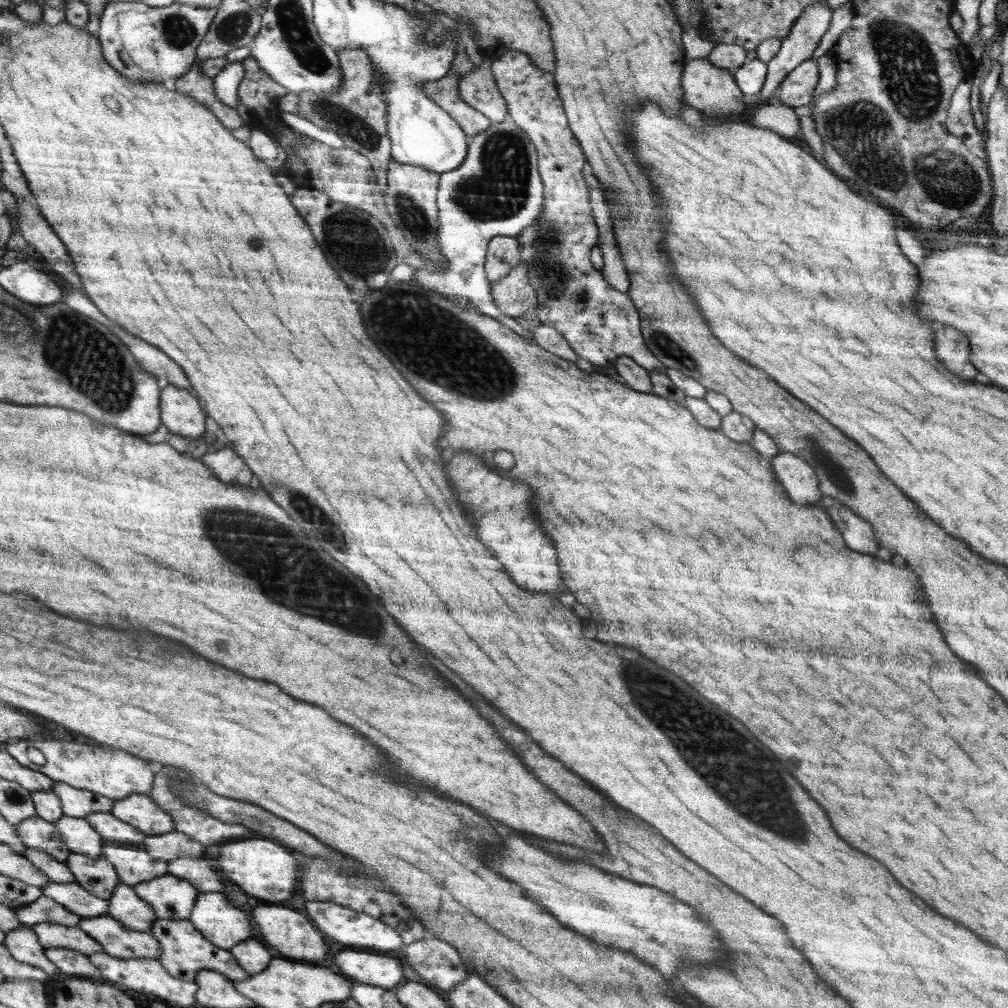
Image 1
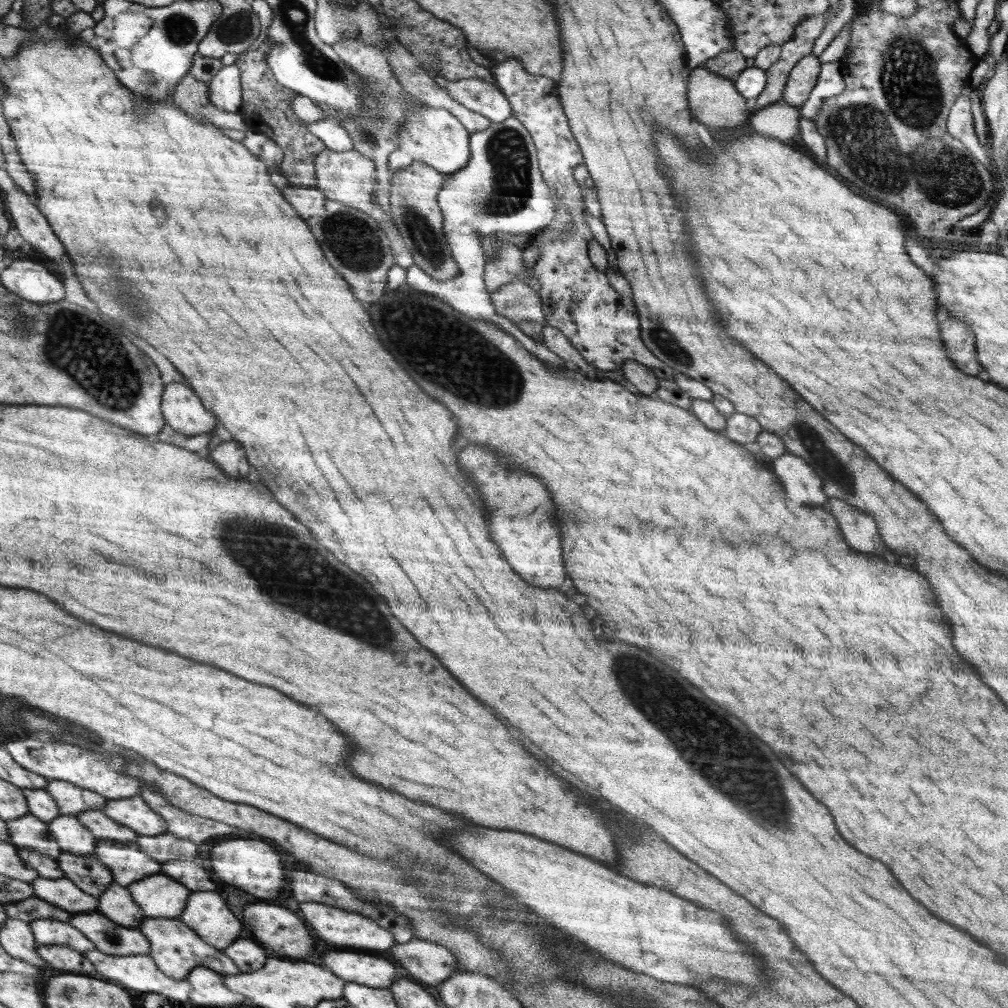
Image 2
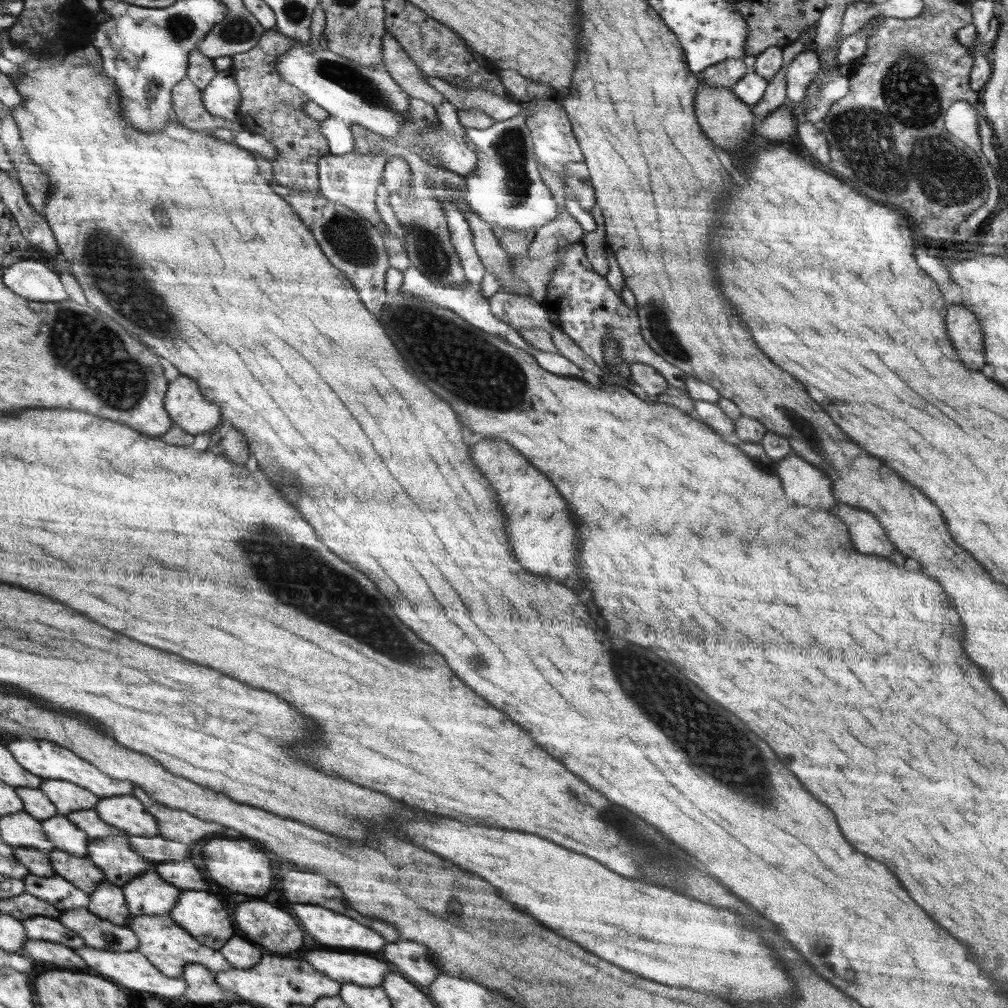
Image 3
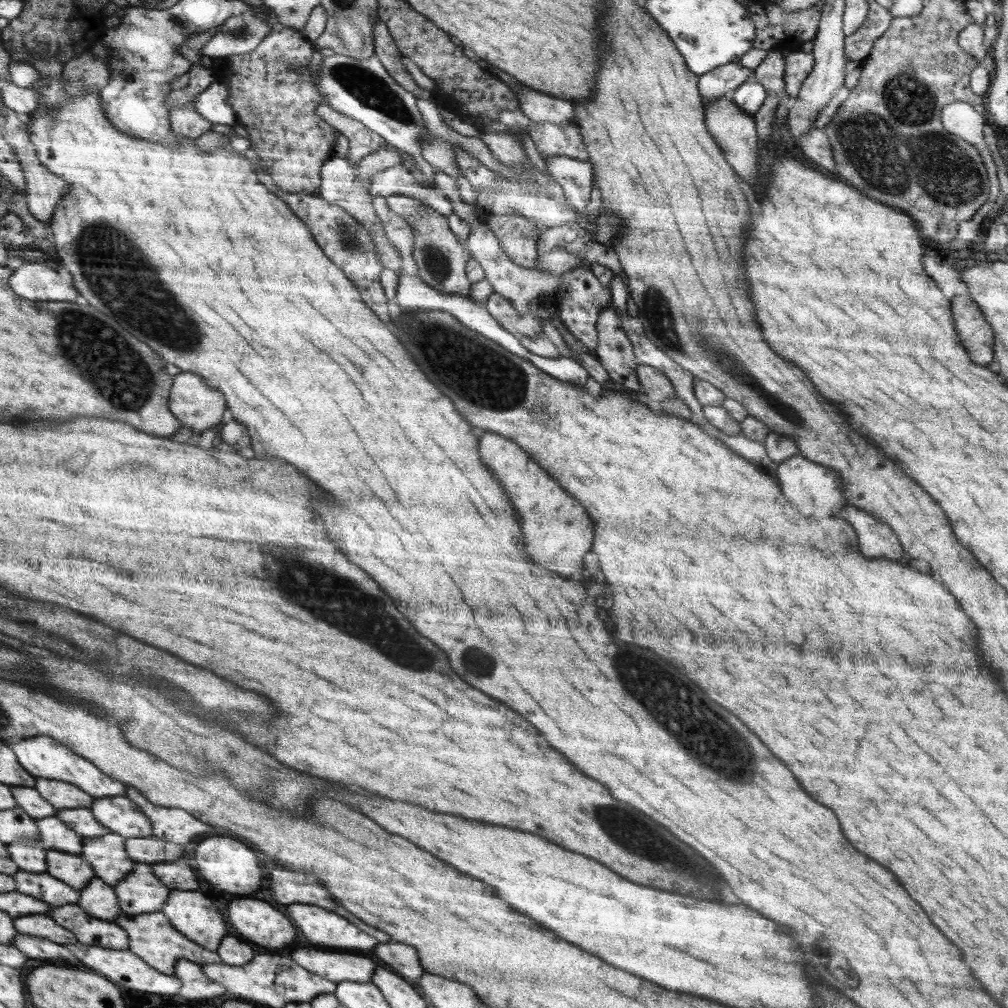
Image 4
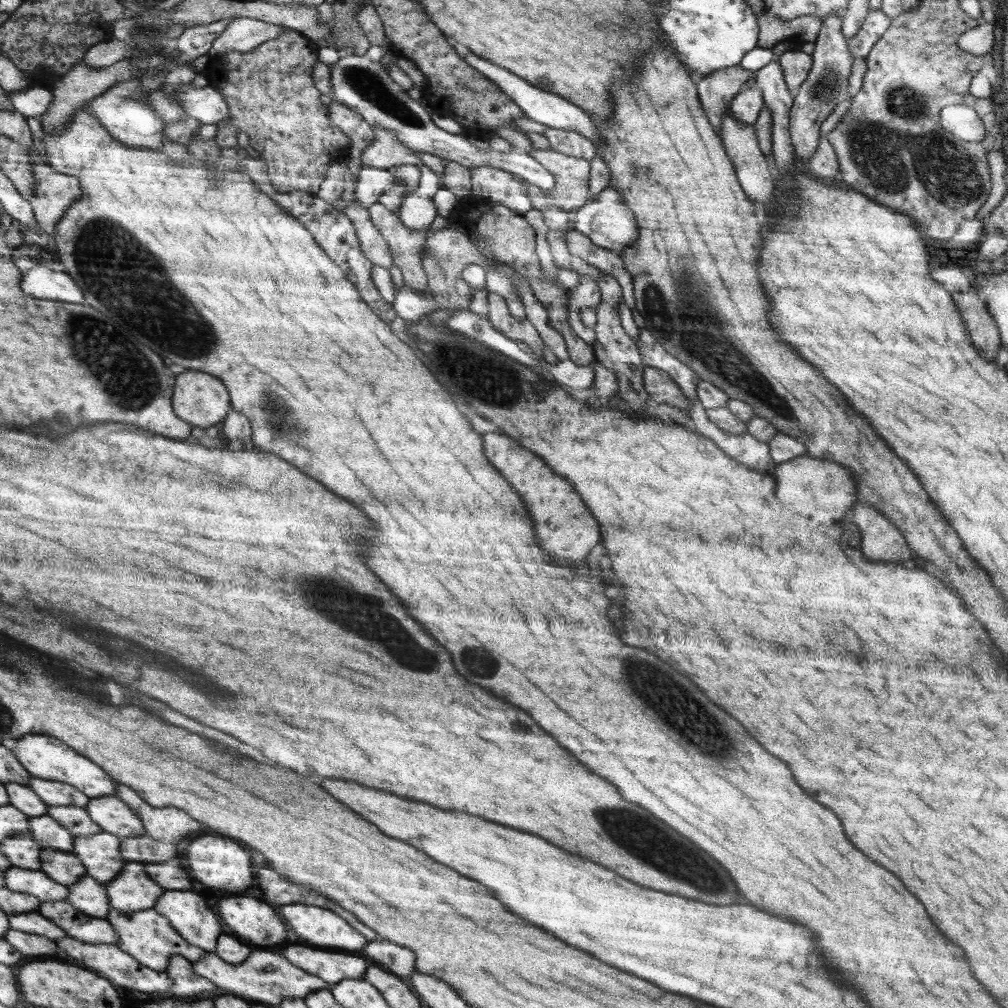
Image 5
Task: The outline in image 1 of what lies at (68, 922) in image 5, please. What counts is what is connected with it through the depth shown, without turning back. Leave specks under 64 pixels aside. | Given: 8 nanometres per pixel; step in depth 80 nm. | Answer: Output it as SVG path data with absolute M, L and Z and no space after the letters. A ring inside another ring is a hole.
M110 915L83 917L77 927L96 939L105 953L116 958L156 959L162 955L162 944L152 933L130 929Z

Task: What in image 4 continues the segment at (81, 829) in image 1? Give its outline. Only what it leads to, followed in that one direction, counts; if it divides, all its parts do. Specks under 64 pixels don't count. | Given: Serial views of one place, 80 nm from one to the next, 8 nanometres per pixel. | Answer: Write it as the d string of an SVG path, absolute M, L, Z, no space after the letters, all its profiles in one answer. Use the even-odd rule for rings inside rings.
M52 815L36 820L43 836L41 845L44 850L54 849L80 855L83 850L84 836L75 832L71 826L64 824L58 816Z

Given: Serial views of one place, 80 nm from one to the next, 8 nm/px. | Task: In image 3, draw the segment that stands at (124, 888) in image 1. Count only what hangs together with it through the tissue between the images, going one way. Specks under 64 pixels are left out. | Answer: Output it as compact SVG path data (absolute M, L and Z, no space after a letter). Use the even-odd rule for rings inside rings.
M104 880L91 893L89 895L91 903L88 904L87 909L96 916L124 926L132 917L131 911L128 909L127 896L119 885Z

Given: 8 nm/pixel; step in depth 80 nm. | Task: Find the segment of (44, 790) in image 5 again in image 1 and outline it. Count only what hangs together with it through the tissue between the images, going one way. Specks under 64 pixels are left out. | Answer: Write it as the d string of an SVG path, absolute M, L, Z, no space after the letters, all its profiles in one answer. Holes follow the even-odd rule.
M60 781L54 783L51 792L60 798L63 814L66 816L85 817L95 812L110 812L118 802L111 797L74 788Z

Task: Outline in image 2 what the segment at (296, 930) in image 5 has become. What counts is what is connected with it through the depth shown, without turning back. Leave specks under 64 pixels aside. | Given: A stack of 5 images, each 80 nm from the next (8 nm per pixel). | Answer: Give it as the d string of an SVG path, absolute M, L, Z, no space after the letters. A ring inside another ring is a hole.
M306 902L298 906L304 920L308 920L308 924L312 924L312 928L316 928L316 936L320 936L322 940L330 942L330 944L338 944L338 946L354 946L354 950L359 948L370 948L370 950L386 950L392 948L396 944L394 933L390 929L384 928L382 925L372 922L370 918L360 916L360 913L344 912L332 906L324 906L324 904L314 904L314 902Z

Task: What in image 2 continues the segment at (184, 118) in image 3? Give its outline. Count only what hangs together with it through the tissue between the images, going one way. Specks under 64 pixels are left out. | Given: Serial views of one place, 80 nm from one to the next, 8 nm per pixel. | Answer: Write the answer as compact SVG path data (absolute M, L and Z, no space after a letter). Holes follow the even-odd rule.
M190 73L176 84L170 99L196 119L205 118L210 124L219 125L222 129L233 128L242 132L248 129L240 112L224 112L223 109L216 108L210 101L209 83L196 81Z

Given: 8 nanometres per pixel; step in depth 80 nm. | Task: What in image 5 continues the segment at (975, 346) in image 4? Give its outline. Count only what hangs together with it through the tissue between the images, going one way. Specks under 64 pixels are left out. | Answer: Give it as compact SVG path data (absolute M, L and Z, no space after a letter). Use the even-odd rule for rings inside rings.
M975 290L964 293L952 292L951 296L970 328L968 334L976 350L986 360L992 360L1000 350L1000 334L998 334L996 322L992 320L992 316L986 310L987 304Z

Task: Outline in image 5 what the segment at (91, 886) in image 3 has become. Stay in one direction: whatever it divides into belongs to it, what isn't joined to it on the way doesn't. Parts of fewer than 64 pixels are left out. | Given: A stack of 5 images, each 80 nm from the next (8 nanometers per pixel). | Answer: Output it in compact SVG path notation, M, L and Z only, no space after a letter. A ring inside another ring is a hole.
M43 847L39 853L39 870L47 873L48 876L52 877L52 880L59 881L60 884L69 887L87 874L86 865L74 852Z

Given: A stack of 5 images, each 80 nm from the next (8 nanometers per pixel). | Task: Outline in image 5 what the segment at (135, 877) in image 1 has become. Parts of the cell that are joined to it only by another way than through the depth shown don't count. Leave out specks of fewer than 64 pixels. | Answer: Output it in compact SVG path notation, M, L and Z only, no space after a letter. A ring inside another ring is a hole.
M110 832L92 836L76 835L72 852L87 867L87 875L106 884L126 866L122 857L122 842Z

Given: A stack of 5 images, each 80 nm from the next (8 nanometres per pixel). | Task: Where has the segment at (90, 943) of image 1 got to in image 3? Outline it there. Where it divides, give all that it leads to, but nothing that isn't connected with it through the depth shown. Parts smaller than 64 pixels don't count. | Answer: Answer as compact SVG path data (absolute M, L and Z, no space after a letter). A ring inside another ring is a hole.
M35 916L21 921L28 939L57 942L72 949L85 945L84 939L57 918Z

